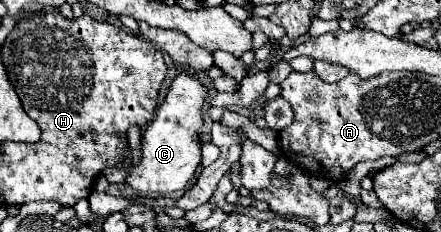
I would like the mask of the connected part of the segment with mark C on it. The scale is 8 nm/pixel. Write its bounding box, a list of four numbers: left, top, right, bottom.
[125,73,205,195]

